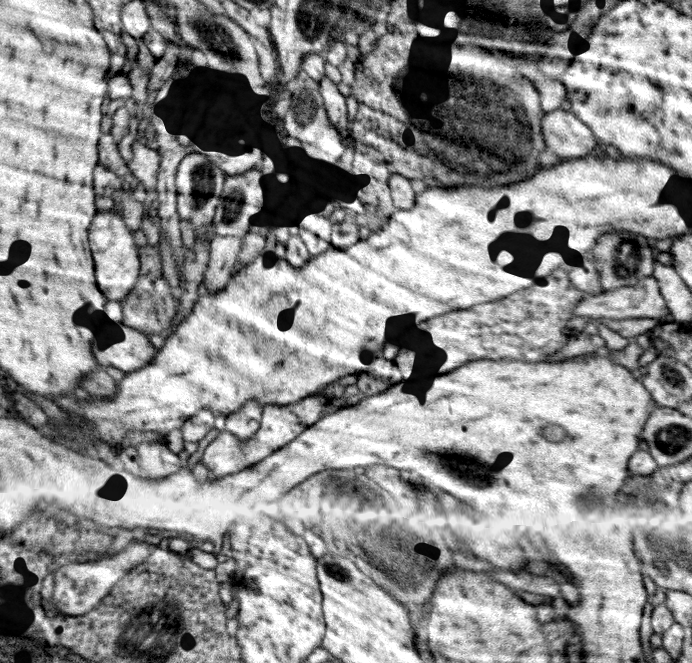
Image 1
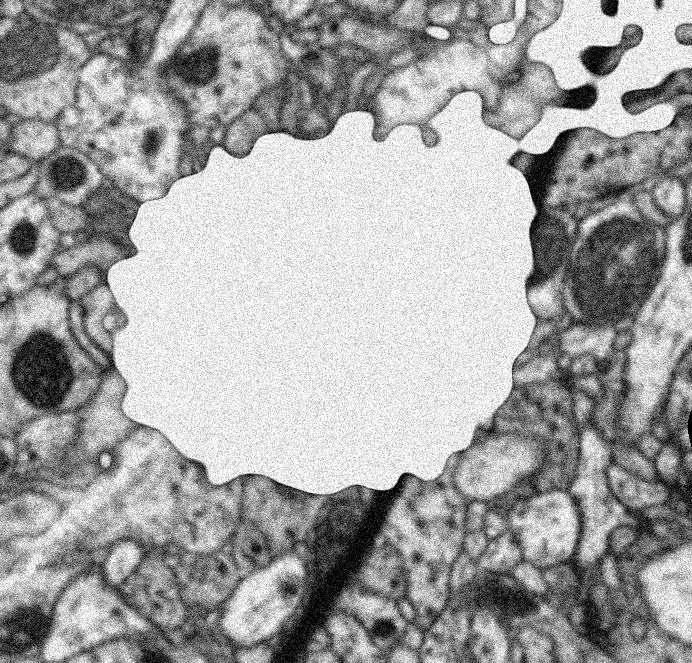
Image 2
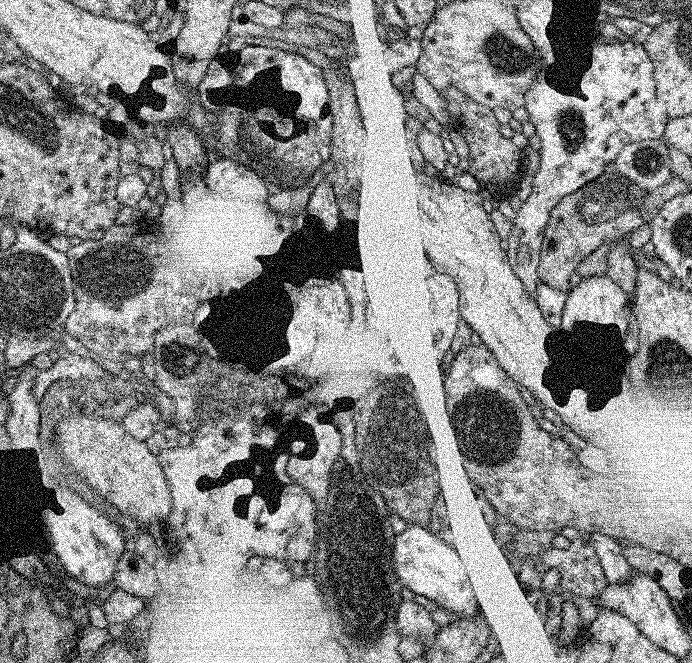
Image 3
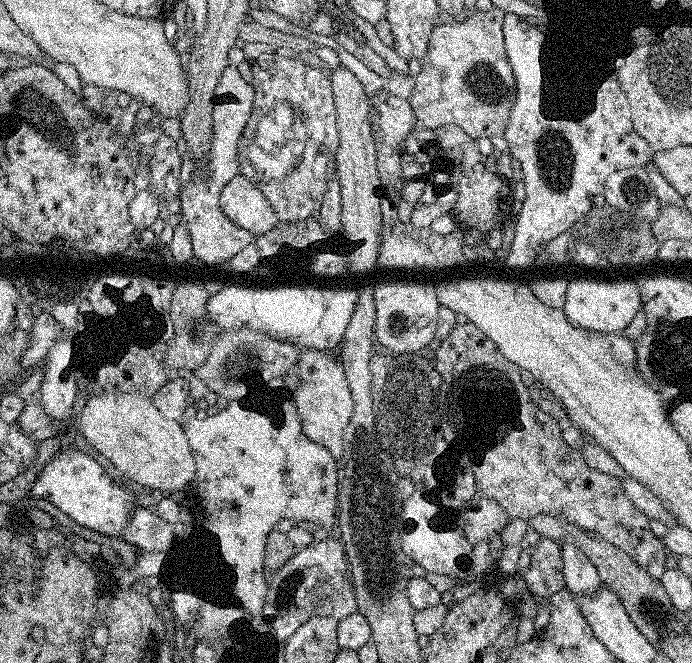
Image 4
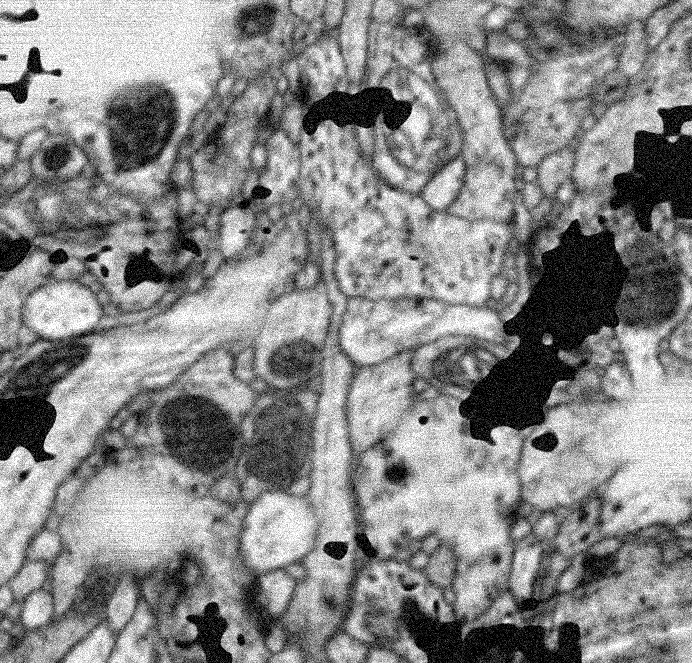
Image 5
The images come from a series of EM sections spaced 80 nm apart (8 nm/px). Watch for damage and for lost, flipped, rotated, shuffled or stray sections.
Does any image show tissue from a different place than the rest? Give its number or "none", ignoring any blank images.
1

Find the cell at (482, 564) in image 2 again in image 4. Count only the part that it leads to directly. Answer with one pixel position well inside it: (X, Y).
(149, 531)

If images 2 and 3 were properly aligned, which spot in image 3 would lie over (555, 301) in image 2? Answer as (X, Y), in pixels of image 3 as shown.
(74, 315)

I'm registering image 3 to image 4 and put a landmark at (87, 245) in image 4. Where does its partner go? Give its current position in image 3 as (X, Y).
(69, 226)

